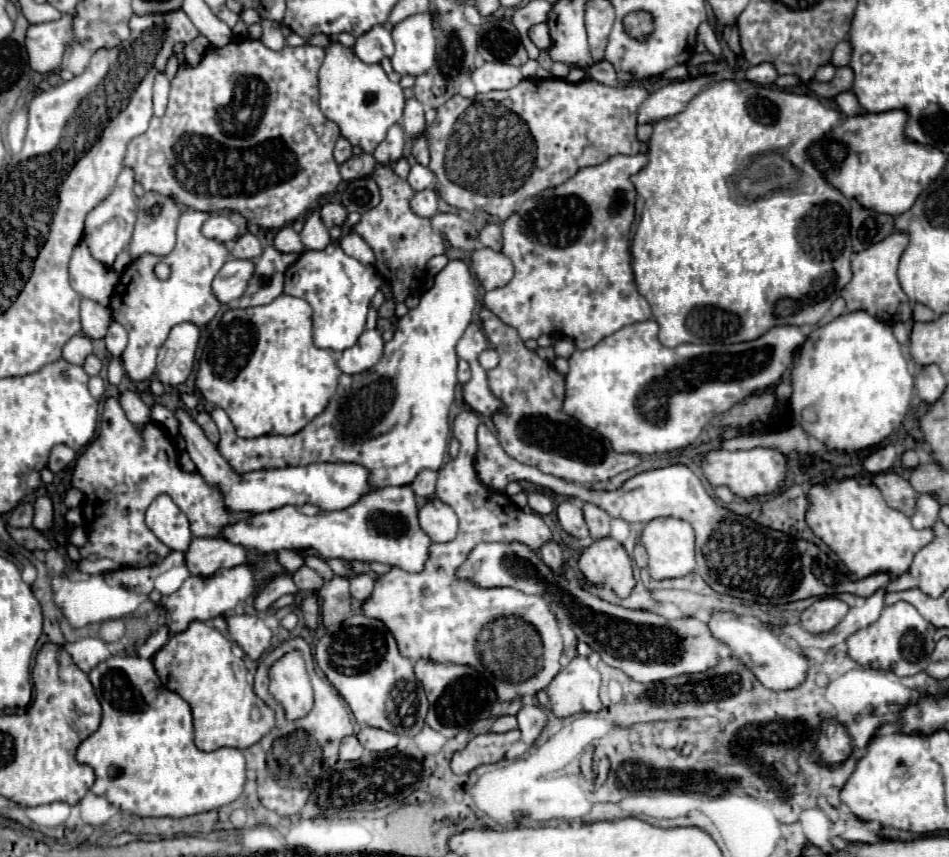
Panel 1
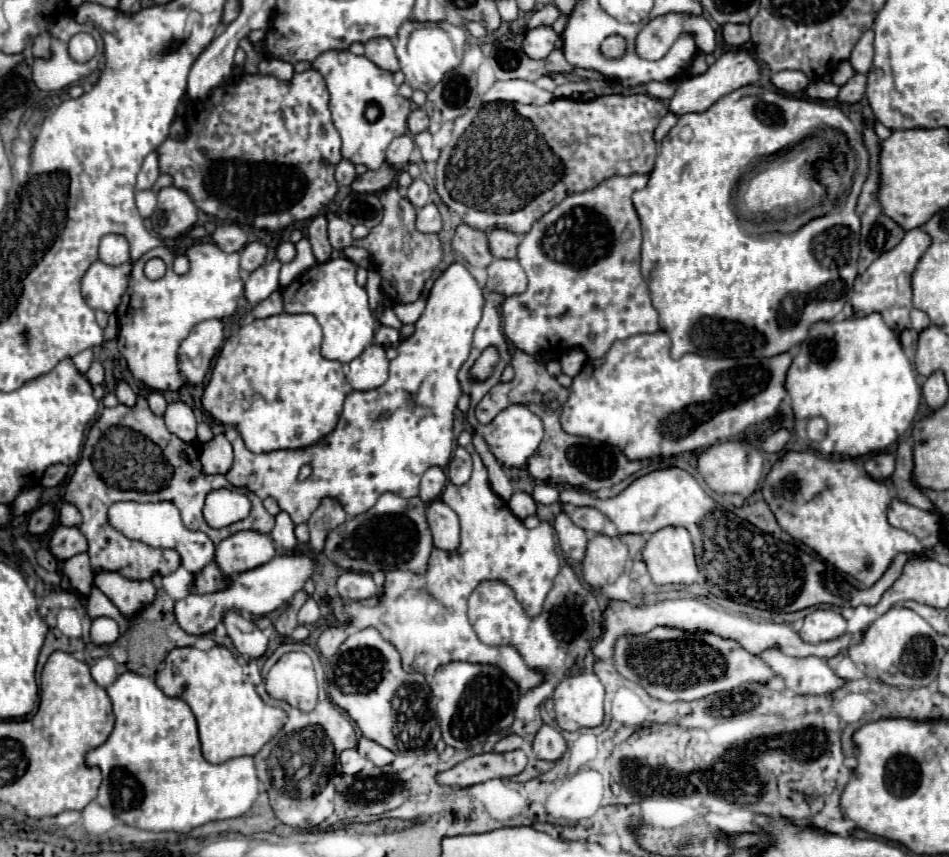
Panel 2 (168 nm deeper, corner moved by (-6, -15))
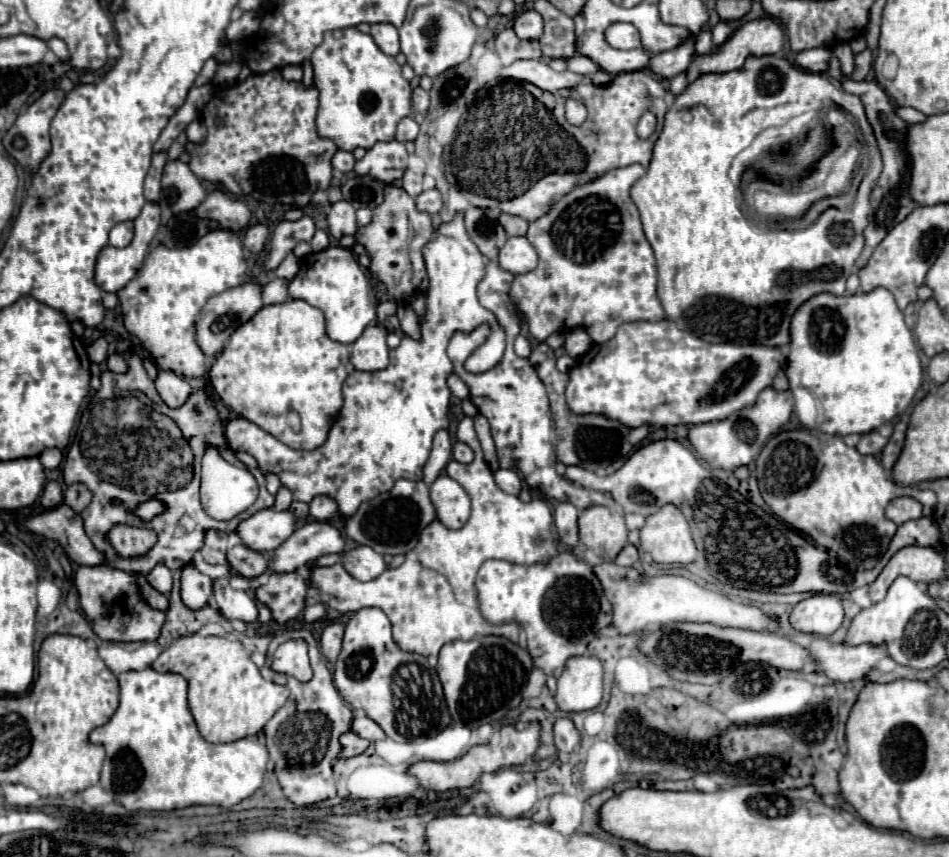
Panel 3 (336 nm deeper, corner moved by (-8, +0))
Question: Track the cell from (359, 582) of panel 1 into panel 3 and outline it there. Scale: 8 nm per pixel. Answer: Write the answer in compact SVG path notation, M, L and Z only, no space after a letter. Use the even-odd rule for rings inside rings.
M357 545L345 553L341 553L343 567L349 575L353 575L359 581L371 581L379 577L385 571L385 561L379 553L369 549L367 545Z

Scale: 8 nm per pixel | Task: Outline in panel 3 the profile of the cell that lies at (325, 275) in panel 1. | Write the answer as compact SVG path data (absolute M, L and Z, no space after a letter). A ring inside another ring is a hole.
M327 247L319 253L309 253L301 259L301 269L289 285L289 297L301 299L325 313L327 335L339 343L353 343L361 337L363 329L375 321L377 301L373 301L371 281L367 271L357 263L351 249Z

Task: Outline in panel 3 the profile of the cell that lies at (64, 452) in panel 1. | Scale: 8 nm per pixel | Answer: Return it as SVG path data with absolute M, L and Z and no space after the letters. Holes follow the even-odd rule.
M45 449L45 453L41 453L39 459L41 459L45 469L55 469L55 467L59 467L59 463L63 459L63 453L59 449Z

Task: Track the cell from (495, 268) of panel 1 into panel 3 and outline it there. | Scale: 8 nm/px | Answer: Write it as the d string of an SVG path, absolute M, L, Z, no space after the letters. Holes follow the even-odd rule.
M509 237L497 257L499 265L513 275L533 271L539 263L539 255L527 237Z

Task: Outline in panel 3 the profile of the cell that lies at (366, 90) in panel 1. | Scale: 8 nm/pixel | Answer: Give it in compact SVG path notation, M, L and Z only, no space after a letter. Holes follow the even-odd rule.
M345 27L325 33L323 43L311 55L313 85L319 91L317 109L317 133L335 141L341 151L353 151L355 147L371 149L377 141L393 141L397 123L411 115L411 85L401 77L401 65L395 57L385 55L373 41L371 35L361 33L357 27Z

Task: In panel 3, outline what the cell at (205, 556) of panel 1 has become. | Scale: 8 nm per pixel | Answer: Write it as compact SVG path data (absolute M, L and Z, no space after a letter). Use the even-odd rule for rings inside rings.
M261 509L237 527L237 535L247 547L271 553L287 541L295 529L297 517L291 511Z

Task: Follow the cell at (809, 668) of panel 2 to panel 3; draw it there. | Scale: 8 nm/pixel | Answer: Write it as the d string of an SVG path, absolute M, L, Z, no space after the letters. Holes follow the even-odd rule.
M815 637L809 651L819 661L819 671L823 671L831 681L849 683L865 677L881 659L887 657L885 645L845 645L833 643L827 637Z

